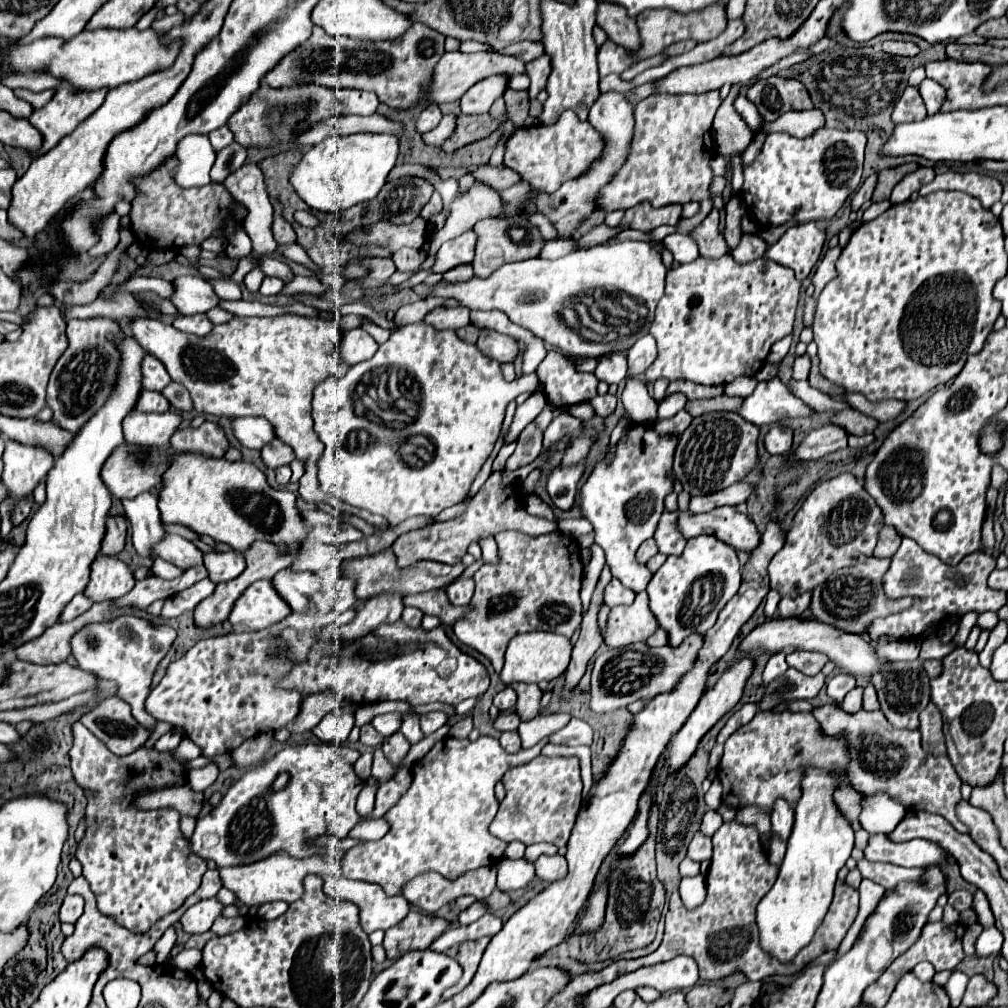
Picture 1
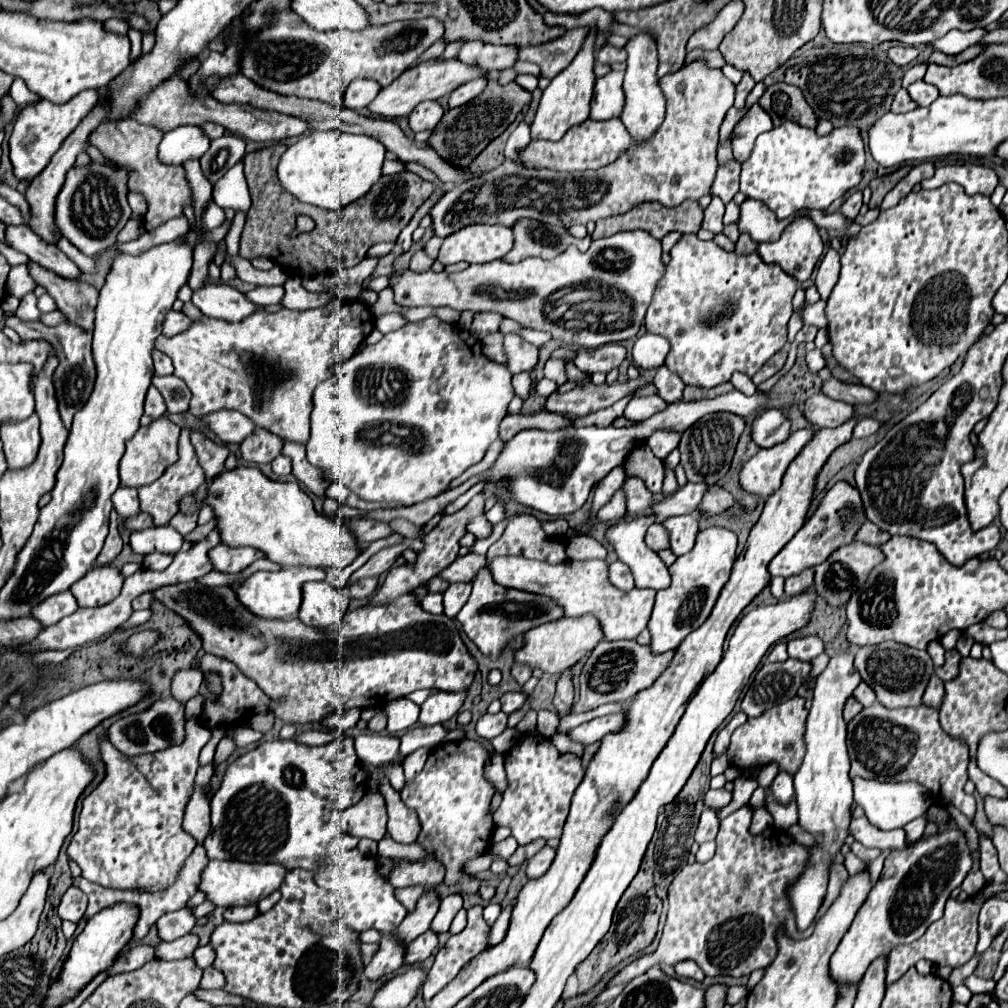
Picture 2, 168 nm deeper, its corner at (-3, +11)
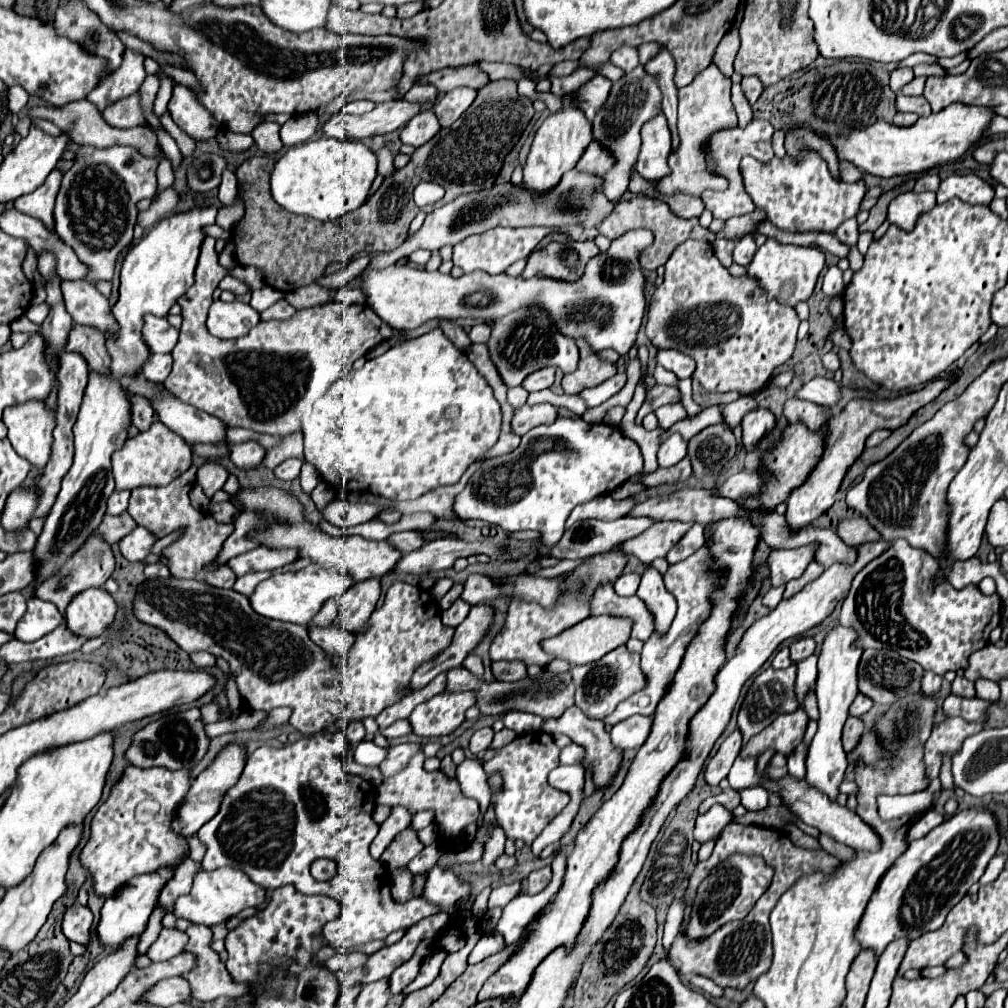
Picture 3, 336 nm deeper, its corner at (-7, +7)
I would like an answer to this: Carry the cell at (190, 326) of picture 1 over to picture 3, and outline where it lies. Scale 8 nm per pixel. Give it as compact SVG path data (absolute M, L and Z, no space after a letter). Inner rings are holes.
M153 314L143 316L141 338L145 340L151 354L169 354L177 344L179 330L169 326L167 318L157 318Z

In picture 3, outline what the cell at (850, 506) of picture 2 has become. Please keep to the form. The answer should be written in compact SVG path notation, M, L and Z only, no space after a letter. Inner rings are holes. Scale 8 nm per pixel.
M815 544L795 550L771 550L767 558L771 586L781 586L787 584L789 580L799 578L805 572L807 564L813 562L813 552Z

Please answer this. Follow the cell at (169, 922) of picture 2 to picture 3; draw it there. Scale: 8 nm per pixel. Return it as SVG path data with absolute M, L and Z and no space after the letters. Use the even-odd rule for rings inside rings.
M163 928L159 938L147 950L147 958L151 962L165 962L181 954L183 948L185 948L185 932L179 932L175 928Z

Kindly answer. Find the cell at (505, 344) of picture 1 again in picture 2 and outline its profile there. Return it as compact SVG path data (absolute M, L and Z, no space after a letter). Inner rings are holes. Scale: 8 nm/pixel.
M507 332L503 334L503 350L507 356L507 368L515 372L531 370L537 364L537 346L525 342L521 336Z

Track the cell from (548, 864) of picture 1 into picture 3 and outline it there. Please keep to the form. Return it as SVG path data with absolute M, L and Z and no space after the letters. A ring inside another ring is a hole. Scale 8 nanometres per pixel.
M551 866L531 872L527 878L527 894L537 894L537 892L545 890L549 882L551 882Z

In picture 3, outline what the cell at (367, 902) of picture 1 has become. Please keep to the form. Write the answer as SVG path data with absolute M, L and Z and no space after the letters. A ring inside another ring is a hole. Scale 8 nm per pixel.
M343 734L333 736L307 736L293 744L287 744L283 748L271 748L261 746L257 748L239 778L239 782L227 790L223 796L221 808L199 832L197 838L205 846L205 858L203 868L205 870L217 870L223 866L239 868L243 870L251 880L255 880L265 890L275 890L281 886L295 886L301 894L321 894L329 896L339 902L341 912L335 920L327 922L323 926L323 946L333 948L353 948L371 940L385 940L391 932L399 928L409 928L417 924L419 920L431 916L431 904L422 897L410 899L408 902L399 903L391 898L389 888L389 874L385 866L371 858L369 844L377 836L379 826L373 822L373 810L375 810L375 788L361 780L359 776L351 776L343 772L341 756L347 750L349 742ZM319 768L317 776L311 776L311 770ZM329 858L337 864L337 872L333 880L319 882L309 874L309 866L319 860Z

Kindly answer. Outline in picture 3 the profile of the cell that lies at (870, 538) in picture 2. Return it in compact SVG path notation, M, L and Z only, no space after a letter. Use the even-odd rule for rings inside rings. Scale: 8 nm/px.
M863 516L841 520L835 526L835 532L847 546L859 546L863 542L873 542L873 540L881 538L879 532Z

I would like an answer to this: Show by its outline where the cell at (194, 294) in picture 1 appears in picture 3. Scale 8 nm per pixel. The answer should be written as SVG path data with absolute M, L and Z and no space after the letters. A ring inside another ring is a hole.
M215 300L209 310L209 334L221 340L235 340L245 336L259 322L259 314L245 302Z

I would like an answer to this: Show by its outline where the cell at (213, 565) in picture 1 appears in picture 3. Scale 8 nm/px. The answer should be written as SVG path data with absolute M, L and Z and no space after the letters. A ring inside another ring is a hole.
M255 548L249 550L241 556L235 556L233 560L229 560L229 568L237 574L243 576L247 572L257 572L257 570L275 570L281 568L285 564L291 564L299 558L299 550L293 548Z

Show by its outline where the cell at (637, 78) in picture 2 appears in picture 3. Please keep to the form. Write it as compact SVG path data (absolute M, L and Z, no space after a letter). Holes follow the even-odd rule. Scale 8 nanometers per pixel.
M665 114L649 120L641 130L643 146L637 160L637 172L647 182L659 182L661 178L669 176L667 158L671 154L671 136L669 126L665 124Z

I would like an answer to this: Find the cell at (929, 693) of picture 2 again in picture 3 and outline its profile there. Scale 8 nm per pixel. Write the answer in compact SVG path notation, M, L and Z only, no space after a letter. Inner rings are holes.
M925 672L923 674L923 678L921 678L921 690L927 694L927 696L931 696L931 694L935 694L939 688L941 688L941 676L937 676L937 674L933 674L933 672Z

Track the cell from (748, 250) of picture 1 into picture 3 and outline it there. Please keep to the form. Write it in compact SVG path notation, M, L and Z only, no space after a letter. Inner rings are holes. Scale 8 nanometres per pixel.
M745 236L737 242L735 246L735 252L733 252L733 262L735 264L741 264L741 266L747 266L751 260L753 260L753 254L755 254L757 246L755 246L755 238L753 236Z

